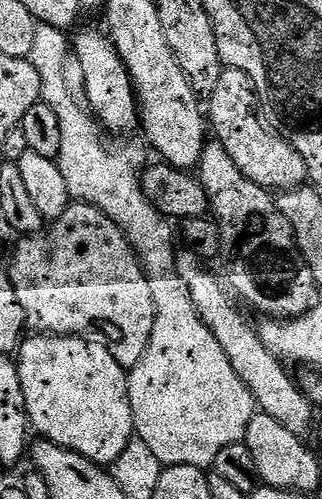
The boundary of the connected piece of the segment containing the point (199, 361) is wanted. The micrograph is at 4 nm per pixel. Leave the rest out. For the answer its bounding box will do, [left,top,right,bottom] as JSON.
[29,24,257,467]

